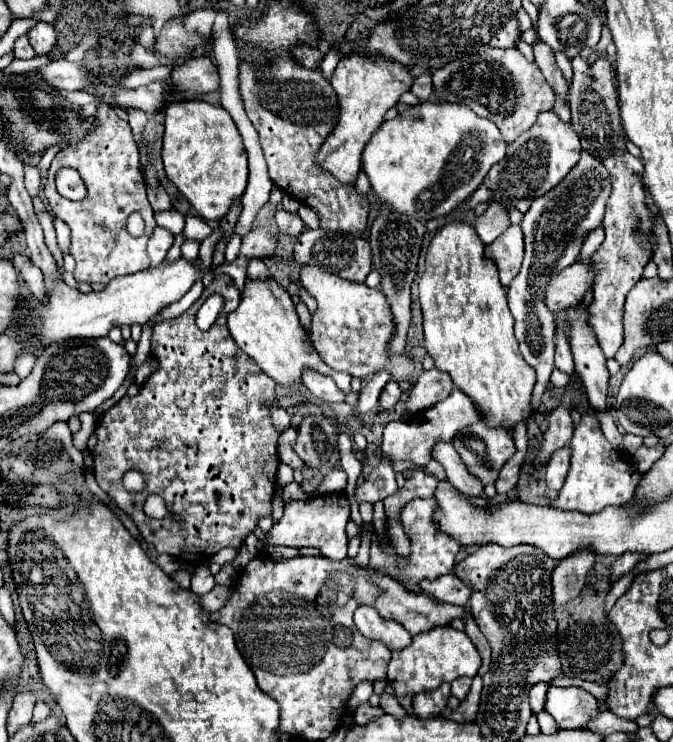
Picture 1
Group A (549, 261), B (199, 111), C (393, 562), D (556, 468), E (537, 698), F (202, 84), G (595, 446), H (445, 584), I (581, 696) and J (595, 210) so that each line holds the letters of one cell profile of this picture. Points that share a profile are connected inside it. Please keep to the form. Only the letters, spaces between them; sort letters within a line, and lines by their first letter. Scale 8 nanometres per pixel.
A J
B
C
D
E
F
G
H
I

